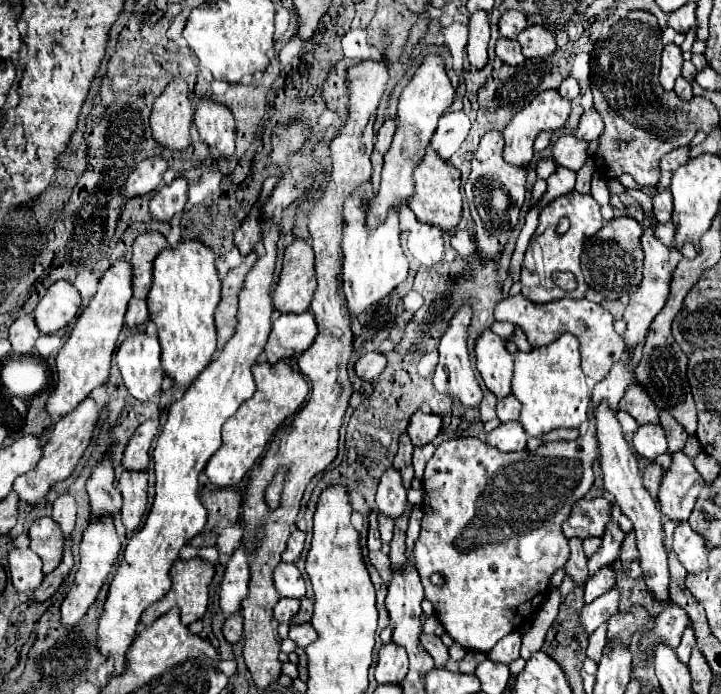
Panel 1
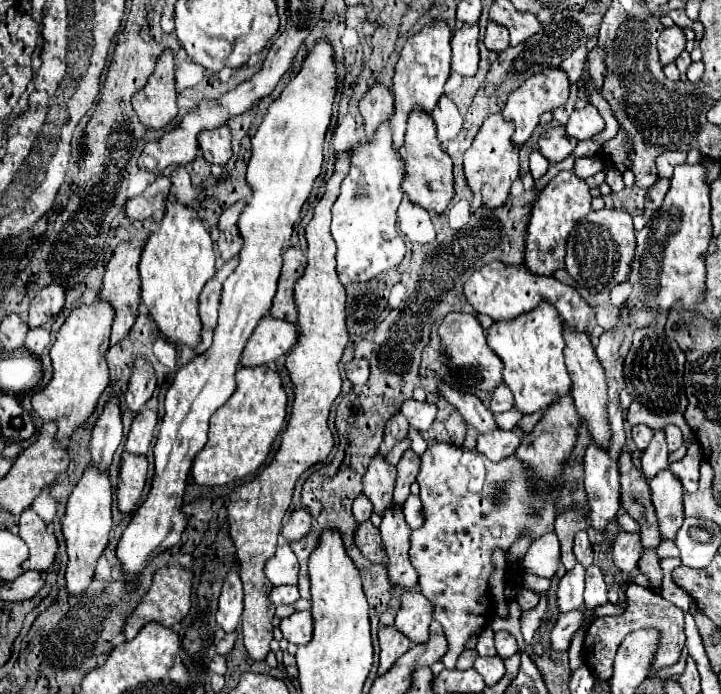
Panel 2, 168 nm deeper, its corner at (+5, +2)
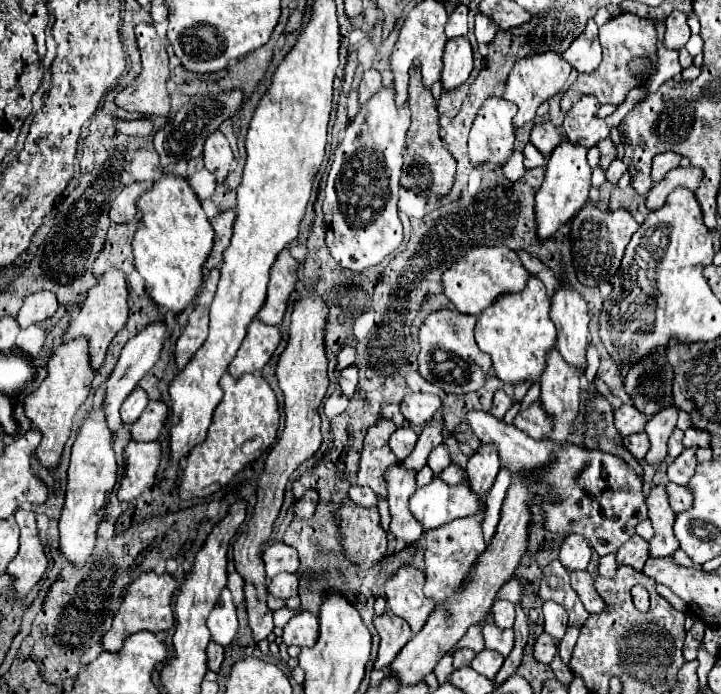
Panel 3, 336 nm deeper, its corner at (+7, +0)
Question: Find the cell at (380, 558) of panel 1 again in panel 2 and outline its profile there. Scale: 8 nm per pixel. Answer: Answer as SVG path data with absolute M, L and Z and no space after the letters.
M368 520L356 526L356 546L360 548L360 552L374 564L384 562L384 546L382 546L382 538L380 538L380 530Z

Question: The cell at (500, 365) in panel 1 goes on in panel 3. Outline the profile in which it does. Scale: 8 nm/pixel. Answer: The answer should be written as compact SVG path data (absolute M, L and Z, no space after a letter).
M444 308L430 314L420 328L420 376L448 394L466 394L480 390L492 364L490 356L486 356L486 352L482 352L474 340L474 326L476 316L462 314L458 310Z

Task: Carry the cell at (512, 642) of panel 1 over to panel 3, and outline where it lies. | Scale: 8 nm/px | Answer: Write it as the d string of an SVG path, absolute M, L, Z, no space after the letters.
M484 626L484 640L486 640L486 648L494 650L502 656L508 656L512 652L514 646L514 634L512 630L500 630L496 626Z

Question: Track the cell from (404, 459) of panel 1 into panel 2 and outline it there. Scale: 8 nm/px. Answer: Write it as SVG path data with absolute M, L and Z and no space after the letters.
M400 412L392 414L392 418L384 426L384 444L380 446L382 452L386 454L388 450L392 450L392 446L396 442L400 442L400 438L404 438L404 434L408 434L408 428L410 426L408 426L408 420L404 418L404 414L400 414Z

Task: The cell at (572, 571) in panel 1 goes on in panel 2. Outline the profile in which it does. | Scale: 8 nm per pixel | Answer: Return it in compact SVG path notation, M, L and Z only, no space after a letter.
M574 566L574 570L570 570L560 582L558 582L558 590L556 590L556 604L560 612L570 612L582 606L584 598L584 568L582 566Z

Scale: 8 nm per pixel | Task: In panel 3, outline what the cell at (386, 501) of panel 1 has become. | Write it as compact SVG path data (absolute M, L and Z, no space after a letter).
M404 426L390 436L390 448L398 460L404 460L414 450L416 440L418 440L418 434L410 426Z

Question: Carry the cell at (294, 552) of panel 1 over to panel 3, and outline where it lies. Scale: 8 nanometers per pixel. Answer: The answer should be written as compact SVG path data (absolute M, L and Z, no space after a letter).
M308 490L300 500L296 500L294 504L294 514L296 518L300 520L310 520L314 516L314 510L316 510L316 504L318 504L318 492L316 490Z

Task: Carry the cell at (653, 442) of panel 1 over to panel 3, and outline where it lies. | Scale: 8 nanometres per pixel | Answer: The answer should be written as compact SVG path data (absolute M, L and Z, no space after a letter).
M638 432L638 434L626 436L624 442L626 442L626 448L630 450L630 454L634 454L634 458L644 460L644 456L646 456L646 452L648 452L648 448L650 448L646 432Z

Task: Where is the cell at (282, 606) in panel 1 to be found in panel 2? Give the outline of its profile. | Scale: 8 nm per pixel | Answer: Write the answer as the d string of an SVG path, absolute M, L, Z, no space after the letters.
M274 586L270 592L270 600L278 604L294 604L300 598L298 586Z

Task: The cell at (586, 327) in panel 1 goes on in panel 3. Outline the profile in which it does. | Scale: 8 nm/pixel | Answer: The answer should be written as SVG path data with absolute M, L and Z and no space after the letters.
M490 246L490 248L472 248L462 260L458 260L450 270L444 272L444 294L458 312L478 314L492 306L504 294L518 294L524 290L530 280L530 272L520 262L518 254L506 246Z

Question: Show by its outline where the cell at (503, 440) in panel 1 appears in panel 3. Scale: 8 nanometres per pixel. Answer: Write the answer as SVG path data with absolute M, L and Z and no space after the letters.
M480 444L480 448L472 454L466 466L466 474L468 474L472 490L484 496L494 484L498 470L500 470L498 448L494 444Z

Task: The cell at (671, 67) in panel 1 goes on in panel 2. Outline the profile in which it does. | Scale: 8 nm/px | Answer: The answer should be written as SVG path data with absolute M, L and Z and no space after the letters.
M680 26L666 28L660 38L658 38L658 52L660 52L660 62L670 64L678 58L678 54L686 48L686 36Z

